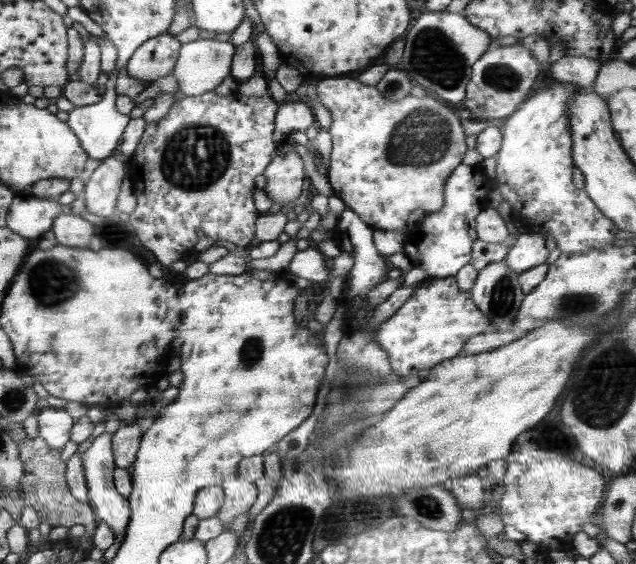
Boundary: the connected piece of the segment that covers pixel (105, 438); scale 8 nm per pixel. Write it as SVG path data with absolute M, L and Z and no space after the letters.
M105 432L99 437L96 437L85 452L84 466L90 487L91 499L93 500L92 505L96 509L97 519L100 522L108 521L113 526L117 538L124 542L133 517L133 506L130 499L125 498L117 489L115 472L118 466L113 438L114 434L110 434L110 432Z

